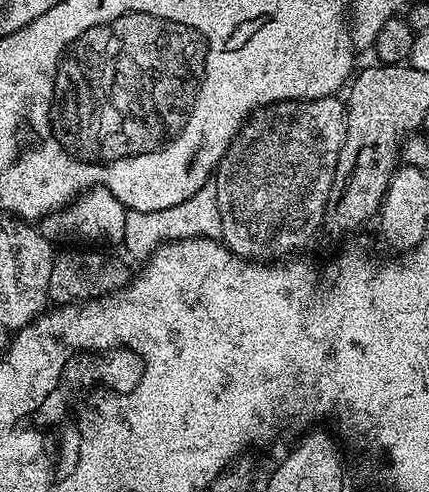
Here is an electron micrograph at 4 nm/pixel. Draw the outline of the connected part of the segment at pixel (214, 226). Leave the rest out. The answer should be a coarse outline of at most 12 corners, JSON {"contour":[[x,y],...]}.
{"contour":[[211,180],[160,212],[127,210],[121,245],[149,260],[164,242],[214,238]]}

